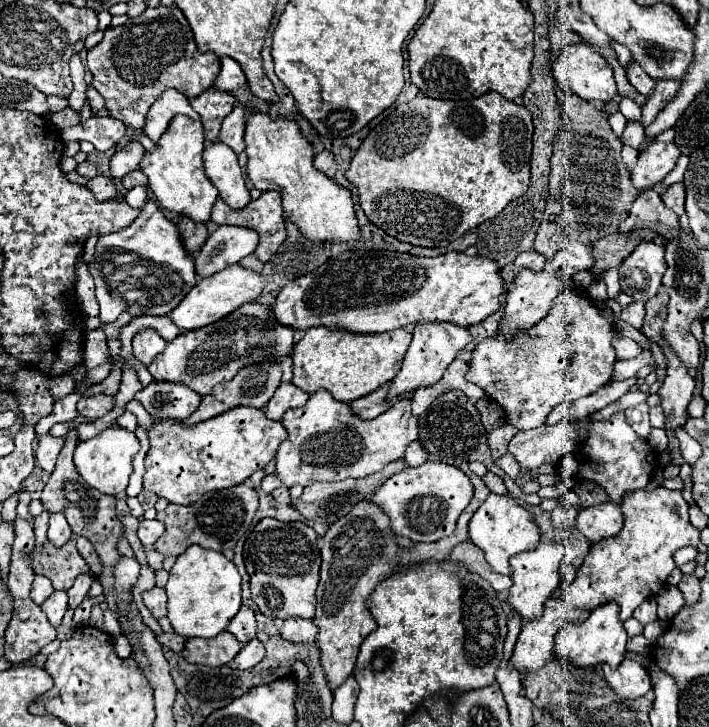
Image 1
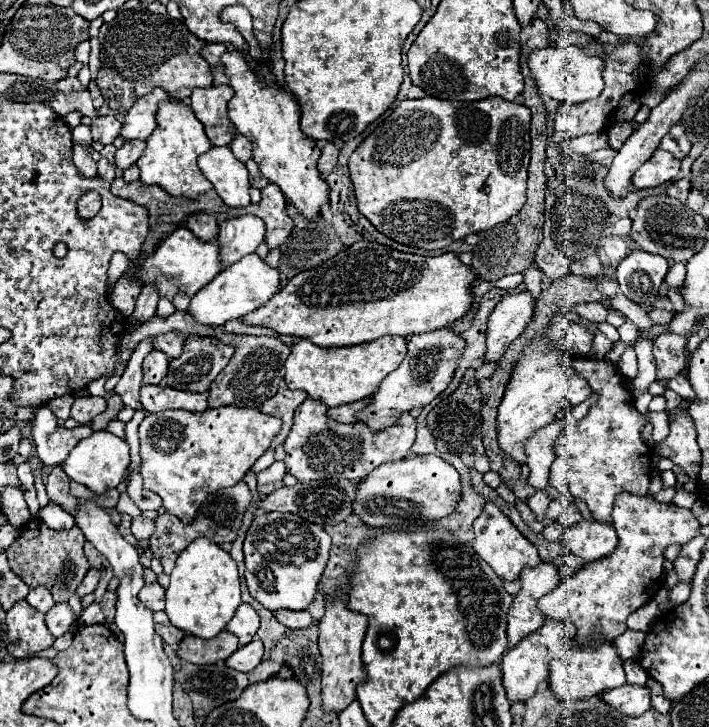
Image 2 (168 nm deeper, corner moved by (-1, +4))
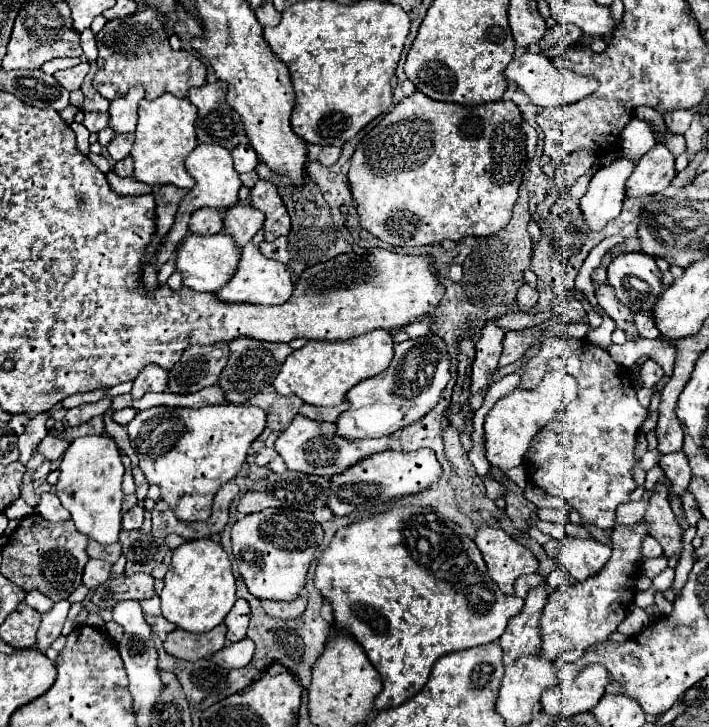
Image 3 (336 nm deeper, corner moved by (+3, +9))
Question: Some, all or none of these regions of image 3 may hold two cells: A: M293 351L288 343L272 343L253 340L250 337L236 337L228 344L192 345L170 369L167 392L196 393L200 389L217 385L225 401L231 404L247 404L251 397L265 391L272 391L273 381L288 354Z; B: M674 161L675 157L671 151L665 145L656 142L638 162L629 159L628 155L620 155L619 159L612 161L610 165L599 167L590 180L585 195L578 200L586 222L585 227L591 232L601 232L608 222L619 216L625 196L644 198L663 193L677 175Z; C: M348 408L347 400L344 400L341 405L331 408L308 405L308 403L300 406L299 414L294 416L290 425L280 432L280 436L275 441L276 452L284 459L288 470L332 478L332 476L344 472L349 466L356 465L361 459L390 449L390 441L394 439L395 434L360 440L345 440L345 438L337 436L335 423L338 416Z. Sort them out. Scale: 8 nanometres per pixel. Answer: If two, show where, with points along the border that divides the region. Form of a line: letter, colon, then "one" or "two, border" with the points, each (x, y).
A: two, border (228, 344), (227, 360), (219, 373), (216, 381), (217, 384)
B: two, border (636, 162), (624, 183), (626, 195)
C: two, border (298, 414), (309, 419), (331, 421), (334, 424)

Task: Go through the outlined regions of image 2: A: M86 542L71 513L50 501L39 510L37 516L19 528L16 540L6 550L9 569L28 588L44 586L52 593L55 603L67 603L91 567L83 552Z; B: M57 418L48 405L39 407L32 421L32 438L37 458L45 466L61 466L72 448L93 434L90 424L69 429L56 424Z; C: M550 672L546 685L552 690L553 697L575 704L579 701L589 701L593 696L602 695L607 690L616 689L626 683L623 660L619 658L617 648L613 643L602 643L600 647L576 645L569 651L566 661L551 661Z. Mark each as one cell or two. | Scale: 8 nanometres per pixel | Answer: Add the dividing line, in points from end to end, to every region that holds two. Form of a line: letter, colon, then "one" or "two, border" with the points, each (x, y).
A: two, border (38, 516), (45, 525), (53, 529), (67, 529), (75, 525)
B: one
C: one

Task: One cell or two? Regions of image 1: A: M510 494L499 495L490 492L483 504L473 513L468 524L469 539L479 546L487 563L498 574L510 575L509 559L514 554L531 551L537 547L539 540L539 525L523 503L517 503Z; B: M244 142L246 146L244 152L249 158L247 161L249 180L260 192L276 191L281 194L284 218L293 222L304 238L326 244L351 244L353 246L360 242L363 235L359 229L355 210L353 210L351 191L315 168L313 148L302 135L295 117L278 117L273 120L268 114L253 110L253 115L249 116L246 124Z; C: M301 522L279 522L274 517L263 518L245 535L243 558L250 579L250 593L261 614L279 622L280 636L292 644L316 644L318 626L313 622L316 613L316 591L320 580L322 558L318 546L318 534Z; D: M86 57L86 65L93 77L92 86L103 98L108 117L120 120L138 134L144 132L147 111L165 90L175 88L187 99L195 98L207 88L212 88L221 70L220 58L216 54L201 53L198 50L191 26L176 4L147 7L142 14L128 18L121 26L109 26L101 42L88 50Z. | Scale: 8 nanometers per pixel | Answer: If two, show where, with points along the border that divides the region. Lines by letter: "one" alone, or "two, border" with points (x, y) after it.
A: one
B: one
C: two, border (312, 619), (294, 615), (279, 622)
D: one

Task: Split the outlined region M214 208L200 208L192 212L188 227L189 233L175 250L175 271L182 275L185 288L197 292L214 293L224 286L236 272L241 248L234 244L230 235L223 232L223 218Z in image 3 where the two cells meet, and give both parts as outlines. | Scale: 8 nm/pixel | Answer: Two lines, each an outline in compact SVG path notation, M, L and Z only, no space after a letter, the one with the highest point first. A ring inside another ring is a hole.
M200 208L192 212L188 227L189 232L196 235L212 235L223 232L223 218L214 208Z
M189 232L175 250L175 271L182 275L182 284L185 288L214 293L234 275L240 254L241 248L224 232L212 235L196 235Z

